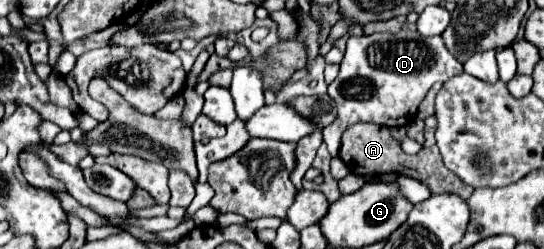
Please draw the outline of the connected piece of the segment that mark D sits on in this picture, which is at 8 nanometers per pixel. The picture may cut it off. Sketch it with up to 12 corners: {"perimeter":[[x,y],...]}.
{"perimeter":[[350,36],[328,86],[338,156],[358,122],[408,126],[462,74],[440,36]]}

